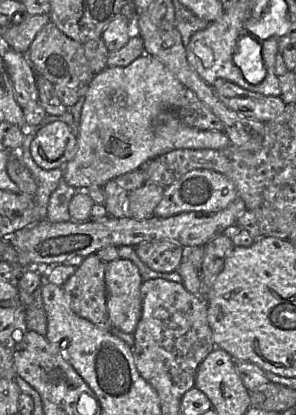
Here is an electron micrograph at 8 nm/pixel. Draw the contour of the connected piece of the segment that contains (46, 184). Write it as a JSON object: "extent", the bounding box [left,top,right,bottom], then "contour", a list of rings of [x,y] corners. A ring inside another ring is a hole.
{"extent":[21,116,67,220],"contour":[[[46,116],[40,124],[35,127],[28,127],[26,125],[25,140],[21,146],[21,160],[28,167],[33,174],[37,183],[37,193],[34,197],[36,205],[39,205],[39,220],[47,219],[47,209],[49,199],[52,193],[57,189],[60,181],[67,168],[67,163],[61,164],[59,167],[51,170],[46,170],[40,167],[33,159],[31,154],[31,143],[36,136],[36,133],[44,125],[57,121],[58,116]]]}

